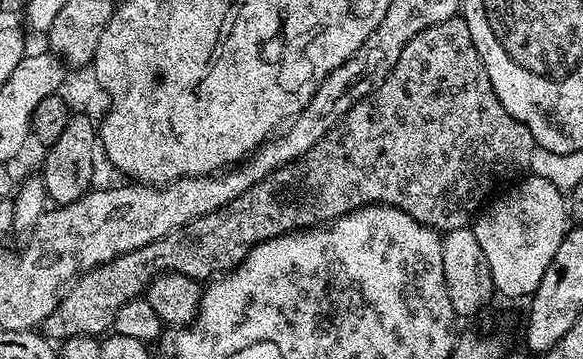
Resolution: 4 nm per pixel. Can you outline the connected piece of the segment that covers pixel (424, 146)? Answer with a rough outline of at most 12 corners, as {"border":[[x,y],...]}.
{"border":[[457,16],[310,152],[63,291],[107,335],[160,274],[393,206],[468,226],[537,149]]}

